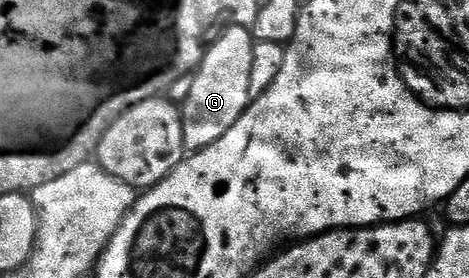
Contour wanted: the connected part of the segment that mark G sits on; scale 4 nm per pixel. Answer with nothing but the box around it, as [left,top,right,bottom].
[181,23,256,150]

